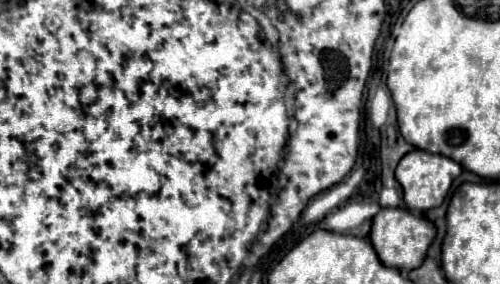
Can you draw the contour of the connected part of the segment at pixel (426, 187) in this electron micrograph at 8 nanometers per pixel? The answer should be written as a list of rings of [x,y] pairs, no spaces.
[[[413,149],[399,161],[395,171],[395,179],[403,187],[403,199],[407,203],[407,209],[413,211],[413,213],[421,213],[421,211],[427,211],[427,209],[435,209],[443,203],[443,199],[449,193],[453,179],[459,173],[461,173],[461,165],[455,163],[453,159]]]

